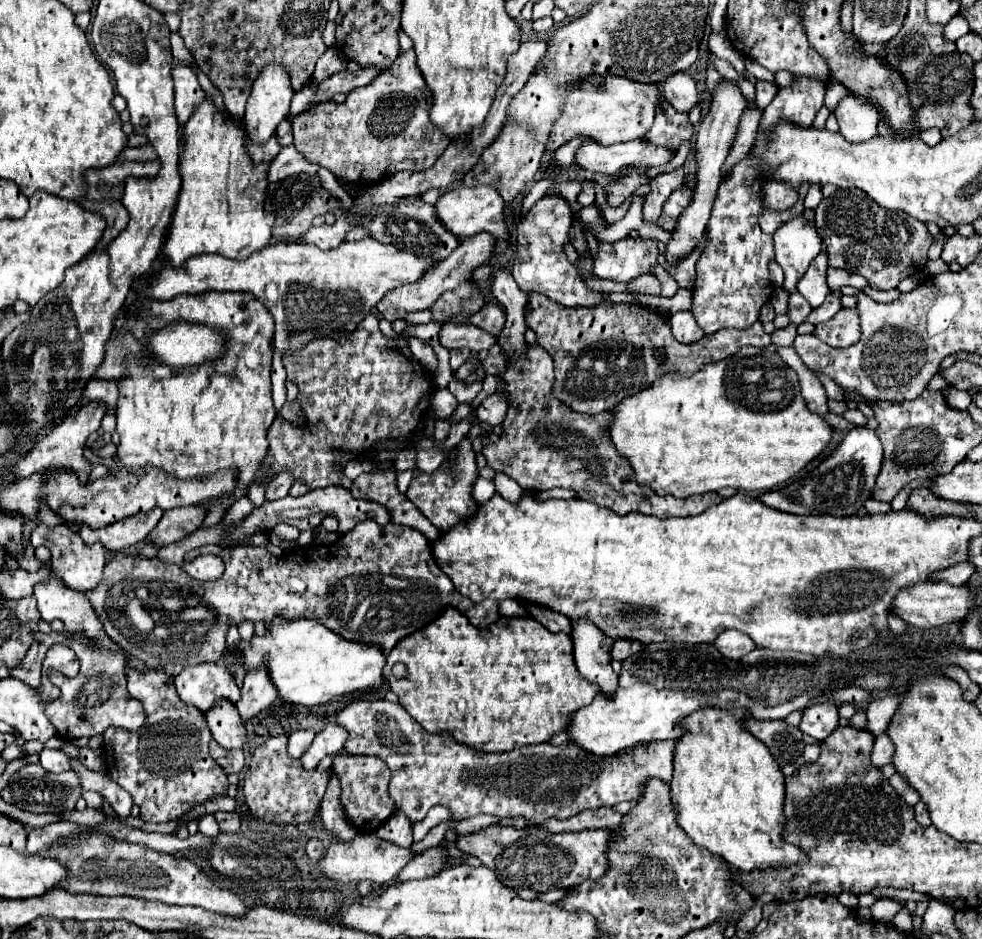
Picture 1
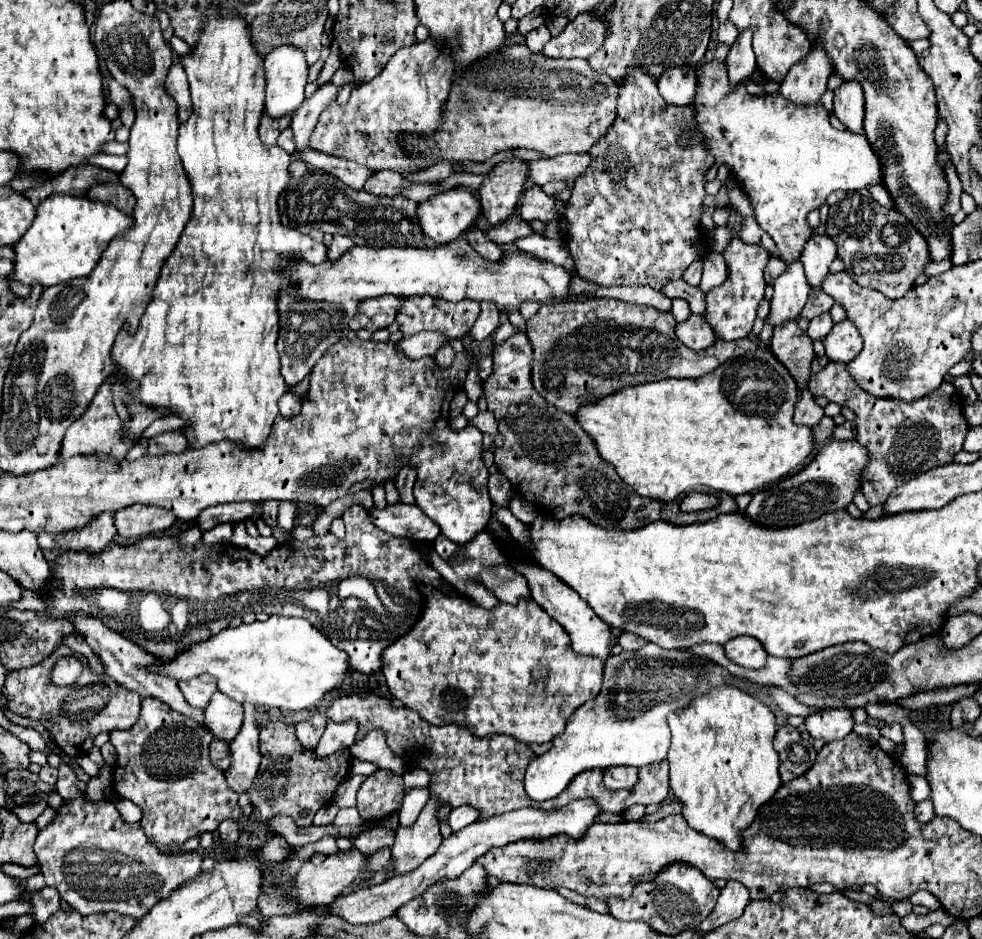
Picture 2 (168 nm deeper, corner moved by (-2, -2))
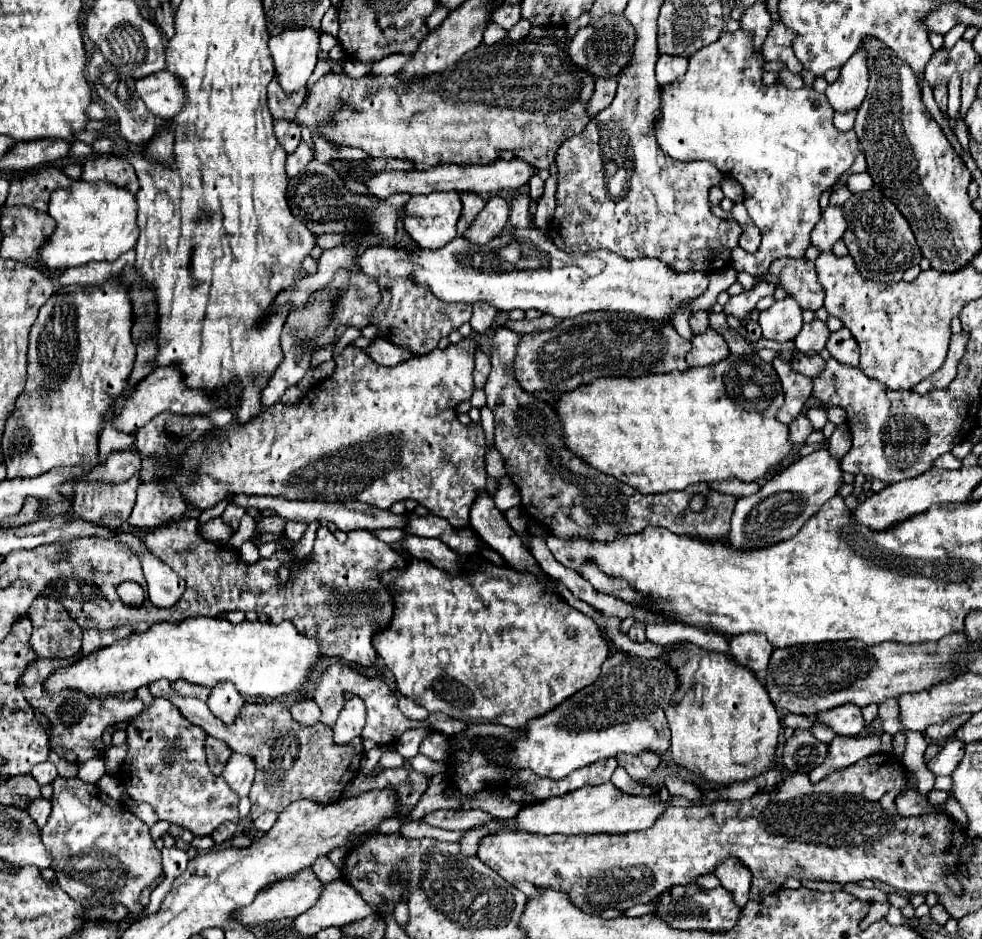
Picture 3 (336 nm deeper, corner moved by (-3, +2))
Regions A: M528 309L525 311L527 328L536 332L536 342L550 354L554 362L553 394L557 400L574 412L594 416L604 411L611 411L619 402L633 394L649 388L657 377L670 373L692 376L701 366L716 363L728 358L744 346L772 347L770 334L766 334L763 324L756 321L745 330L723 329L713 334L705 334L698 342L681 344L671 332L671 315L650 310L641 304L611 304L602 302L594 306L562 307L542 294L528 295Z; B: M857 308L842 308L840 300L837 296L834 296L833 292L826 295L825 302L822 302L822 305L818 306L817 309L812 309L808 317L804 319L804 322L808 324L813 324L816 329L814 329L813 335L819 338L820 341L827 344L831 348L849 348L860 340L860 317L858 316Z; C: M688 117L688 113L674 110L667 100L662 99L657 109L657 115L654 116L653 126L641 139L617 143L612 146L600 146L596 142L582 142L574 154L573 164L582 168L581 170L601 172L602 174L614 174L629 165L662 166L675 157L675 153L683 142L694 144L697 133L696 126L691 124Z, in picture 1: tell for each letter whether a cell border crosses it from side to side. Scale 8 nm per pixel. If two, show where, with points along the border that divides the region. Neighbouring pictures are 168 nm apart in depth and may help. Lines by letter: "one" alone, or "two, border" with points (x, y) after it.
A: one
B: two, border (842, 308), (830, 319), (822, 321), (815, 326)
C: two, border (640, 139), (651, 142), (654, 145), (664, 145), (674, 153)

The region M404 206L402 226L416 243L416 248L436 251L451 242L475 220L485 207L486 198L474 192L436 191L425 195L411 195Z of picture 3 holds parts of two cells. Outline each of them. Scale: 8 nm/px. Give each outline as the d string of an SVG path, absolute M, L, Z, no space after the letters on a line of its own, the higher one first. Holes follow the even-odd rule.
M436 191L425 195L411 195L404 206L402 226L416 243L416 248L436 251L458 235L456 224L461 215L460 194L454 191Z
M460 191L460 202L462 204L461 215L456 224L458 235L462 235L465 229L475 220L475 217L485 207L486 198L474 192Z

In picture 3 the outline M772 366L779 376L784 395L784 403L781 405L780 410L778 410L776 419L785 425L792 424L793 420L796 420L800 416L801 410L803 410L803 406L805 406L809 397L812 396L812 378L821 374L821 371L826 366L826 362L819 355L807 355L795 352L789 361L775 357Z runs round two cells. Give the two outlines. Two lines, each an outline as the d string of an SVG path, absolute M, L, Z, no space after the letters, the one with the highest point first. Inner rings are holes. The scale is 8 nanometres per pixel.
M795 352L790 361L790 367L793 372L814 378L821 374L826 366L825 360L819 355L807 355Z
M780 357L774 358L772 366L779 376L784 395L784 403L778 410L776 419L785 425L792 424L812 396L812 379L793 372L790 361L784 361Z

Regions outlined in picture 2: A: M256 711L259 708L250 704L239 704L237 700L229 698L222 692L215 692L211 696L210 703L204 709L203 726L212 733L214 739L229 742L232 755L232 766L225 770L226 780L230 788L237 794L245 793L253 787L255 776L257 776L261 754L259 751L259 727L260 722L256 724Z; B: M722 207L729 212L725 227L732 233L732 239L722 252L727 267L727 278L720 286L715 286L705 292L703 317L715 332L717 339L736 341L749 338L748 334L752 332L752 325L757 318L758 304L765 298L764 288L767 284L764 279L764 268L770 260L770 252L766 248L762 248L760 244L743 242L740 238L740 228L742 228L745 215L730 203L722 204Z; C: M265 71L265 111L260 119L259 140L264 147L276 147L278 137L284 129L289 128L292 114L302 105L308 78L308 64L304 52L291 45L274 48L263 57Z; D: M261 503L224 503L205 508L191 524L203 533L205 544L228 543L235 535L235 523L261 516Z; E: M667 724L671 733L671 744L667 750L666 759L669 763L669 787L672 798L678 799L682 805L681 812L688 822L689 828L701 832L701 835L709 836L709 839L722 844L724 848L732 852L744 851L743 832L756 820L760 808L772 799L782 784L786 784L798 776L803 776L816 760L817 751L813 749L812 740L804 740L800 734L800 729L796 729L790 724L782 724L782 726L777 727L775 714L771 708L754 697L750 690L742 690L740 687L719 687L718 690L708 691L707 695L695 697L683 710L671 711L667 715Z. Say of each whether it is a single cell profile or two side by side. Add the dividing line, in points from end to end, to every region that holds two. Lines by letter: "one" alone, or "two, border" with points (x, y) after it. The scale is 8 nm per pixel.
A: two, border (243, 705), (241, 726), (229, 743)
B: one
C: two, border (264, 112), (272, 118), (291, 114)
D: two, border (234, 523), (219, 523), (203, 533)
E: two, border (777, 727), (773, 733), (772, 747), (778, 757), (778, 772), (783, 783)

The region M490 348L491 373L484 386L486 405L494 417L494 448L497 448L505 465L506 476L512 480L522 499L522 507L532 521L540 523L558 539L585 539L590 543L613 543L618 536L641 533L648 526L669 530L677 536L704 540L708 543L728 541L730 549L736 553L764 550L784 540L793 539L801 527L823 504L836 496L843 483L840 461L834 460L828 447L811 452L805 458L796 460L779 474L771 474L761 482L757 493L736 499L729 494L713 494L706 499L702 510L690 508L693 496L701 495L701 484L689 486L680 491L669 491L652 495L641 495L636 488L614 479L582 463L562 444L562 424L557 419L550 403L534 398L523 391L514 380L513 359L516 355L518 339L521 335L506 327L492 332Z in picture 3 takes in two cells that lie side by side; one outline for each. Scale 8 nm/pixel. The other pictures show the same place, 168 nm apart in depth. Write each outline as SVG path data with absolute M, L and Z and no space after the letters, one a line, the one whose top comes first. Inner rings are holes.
M506 327L492 332L491 373L484 386L486 405L494 417L494 448L505 465L522 499L522 507L532 521L540 523L558 539L585 539L590 543L613 543L618 536L641 533L648 526L669 530L677 536L708 543L728 539L730 521L737 499L729 494L713 494L702 510L690 508L693 496L701 495L701 484L680 491L641 495L636 488L582 463L562 444L562 424L550 403L523 391L514 380L513 359L521 335Z
M828 447L794 461L779 474L771 474L757 493L737 499L727 539L730 549L736 553L758 551L793 539L803 524L838 494L842 484L840 461L834 460Z

